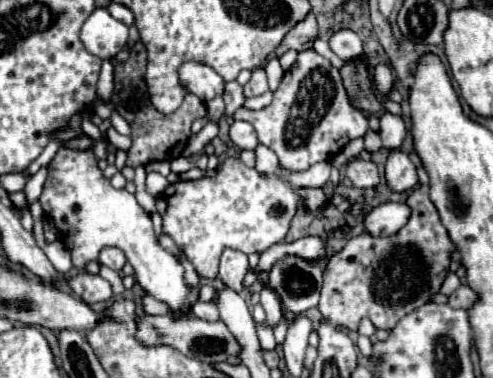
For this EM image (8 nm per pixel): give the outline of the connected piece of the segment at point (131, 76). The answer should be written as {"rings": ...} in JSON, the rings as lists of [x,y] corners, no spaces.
{"rings":[[[139,41],[139,43],[135,43],[135,47],[125,63],[115,63],[115,91],[111,97],[111,105],[129,121],[131,131],[133,131],[131,133],[133,145],[127,153],[127,167],[133,167],[133,169],[147,165],[151,161],[171,159],[173,153],[175,153],[175,157],[181,155],[181,151],[185,149],[187,139],[191,135],[193,119],[207,115],[205,103],[193,93],[187,93],[183,105],[171,115],[163,115],[157,109],[153,109],[153,105],[147,99],[147,87],[145,87],[145,79],[143,79],[145,65],[147,65],[147,51]]]}

